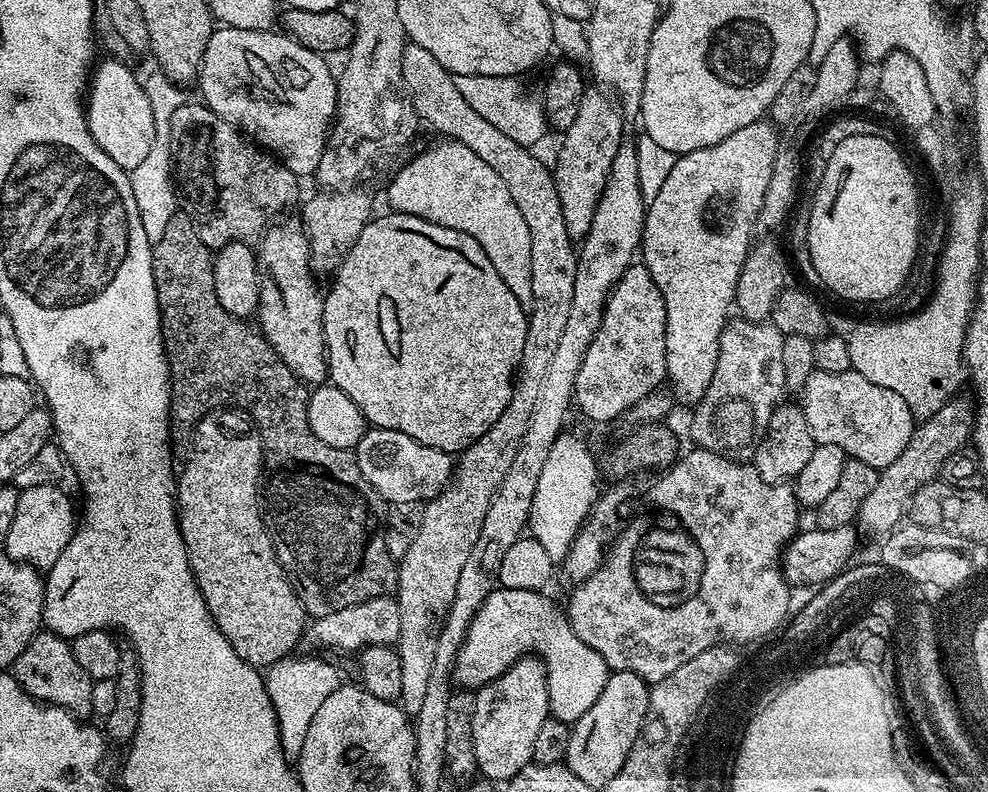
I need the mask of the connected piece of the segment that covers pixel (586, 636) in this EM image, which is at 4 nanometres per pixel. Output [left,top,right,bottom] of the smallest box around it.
[566,447,802,685]

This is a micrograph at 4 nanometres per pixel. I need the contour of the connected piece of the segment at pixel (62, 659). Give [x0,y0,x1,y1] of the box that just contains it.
[10,630,93,714]

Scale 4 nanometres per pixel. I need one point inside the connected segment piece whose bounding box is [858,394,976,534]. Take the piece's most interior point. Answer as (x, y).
(945, 432)

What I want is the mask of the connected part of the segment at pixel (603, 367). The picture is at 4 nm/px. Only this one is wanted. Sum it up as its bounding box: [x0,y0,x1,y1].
[574,262,668,424]

